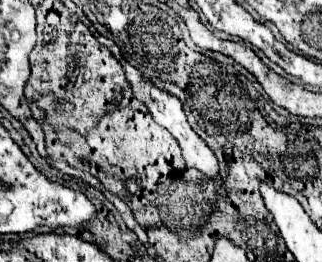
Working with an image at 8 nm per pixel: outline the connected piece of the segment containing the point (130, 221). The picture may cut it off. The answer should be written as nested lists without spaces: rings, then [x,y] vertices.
[[[111,196],[111,202],[117,206],[117,210],[121,212],[121,216],[123,216],[123,220],[125,220],[125,224],[139,236],[139,240],[143,242],[143,244],[147,244],[147,234],[145,234],[145,230],[135,222],[135,218],[133,218],[133,214],[131,214],[131,210],[117,198],[117,196]]]

